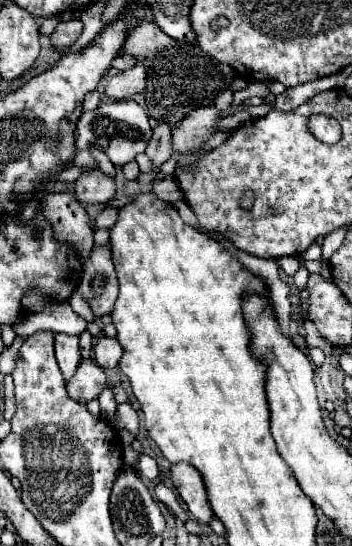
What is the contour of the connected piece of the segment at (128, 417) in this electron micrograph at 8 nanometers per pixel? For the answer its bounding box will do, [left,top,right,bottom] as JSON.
[108,404,138,436]

